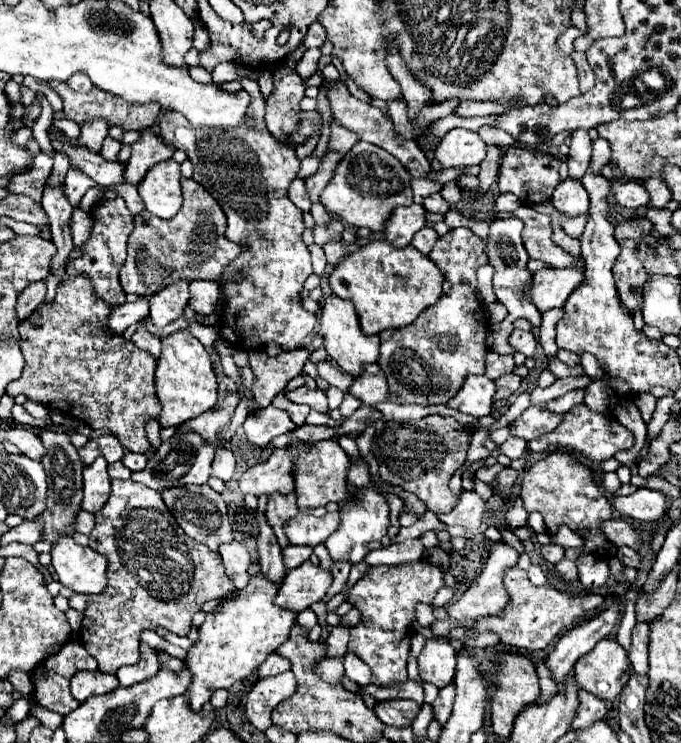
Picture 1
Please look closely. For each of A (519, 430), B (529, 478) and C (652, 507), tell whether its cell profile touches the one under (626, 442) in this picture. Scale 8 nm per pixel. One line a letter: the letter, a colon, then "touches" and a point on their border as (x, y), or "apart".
A: touches (548, 432)
B: touches (560, 451)
C: apart

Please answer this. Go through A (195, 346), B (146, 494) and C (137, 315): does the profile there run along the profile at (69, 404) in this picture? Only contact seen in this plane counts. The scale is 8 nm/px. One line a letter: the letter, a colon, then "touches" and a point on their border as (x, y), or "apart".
A: touches (155, 390)
B: apart
C: touches (107, 325)

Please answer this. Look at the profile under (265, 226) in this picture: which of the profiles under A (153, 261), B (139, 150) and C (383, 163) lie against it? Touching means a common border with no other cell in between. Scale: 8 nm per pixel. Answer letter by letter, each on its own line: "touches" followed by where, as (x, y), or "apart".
A: touches (224, 233)
B: touches (163, 140)
C: apart

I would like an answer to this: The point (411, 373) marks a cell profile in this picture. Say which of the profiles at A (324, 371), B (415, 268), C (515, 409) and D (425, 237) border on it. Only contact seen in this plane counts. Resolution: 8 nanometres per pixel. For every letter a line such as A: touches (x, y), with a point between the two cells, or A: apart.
A: apart
B: touches (428, 306)
C: apart
D: touches (433, 245)

